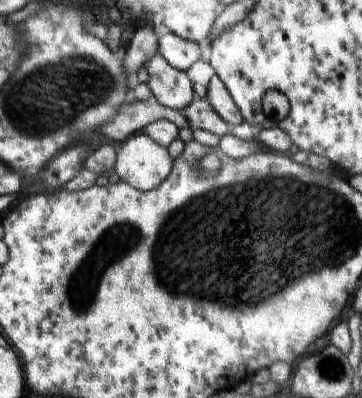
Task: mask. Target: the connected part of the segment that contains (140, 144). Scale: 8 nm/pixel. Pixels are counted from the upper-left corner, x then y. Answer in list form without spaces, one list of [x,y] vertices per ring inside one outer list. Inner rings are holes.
[[[137,132],[133,133],[131,138],[127,138],[125,144],[117,150],[114,169],[121,181],[130,183],[137,190],[150,191],[157,189],[170,176],[173,166],[174,158],[166,147]]]

